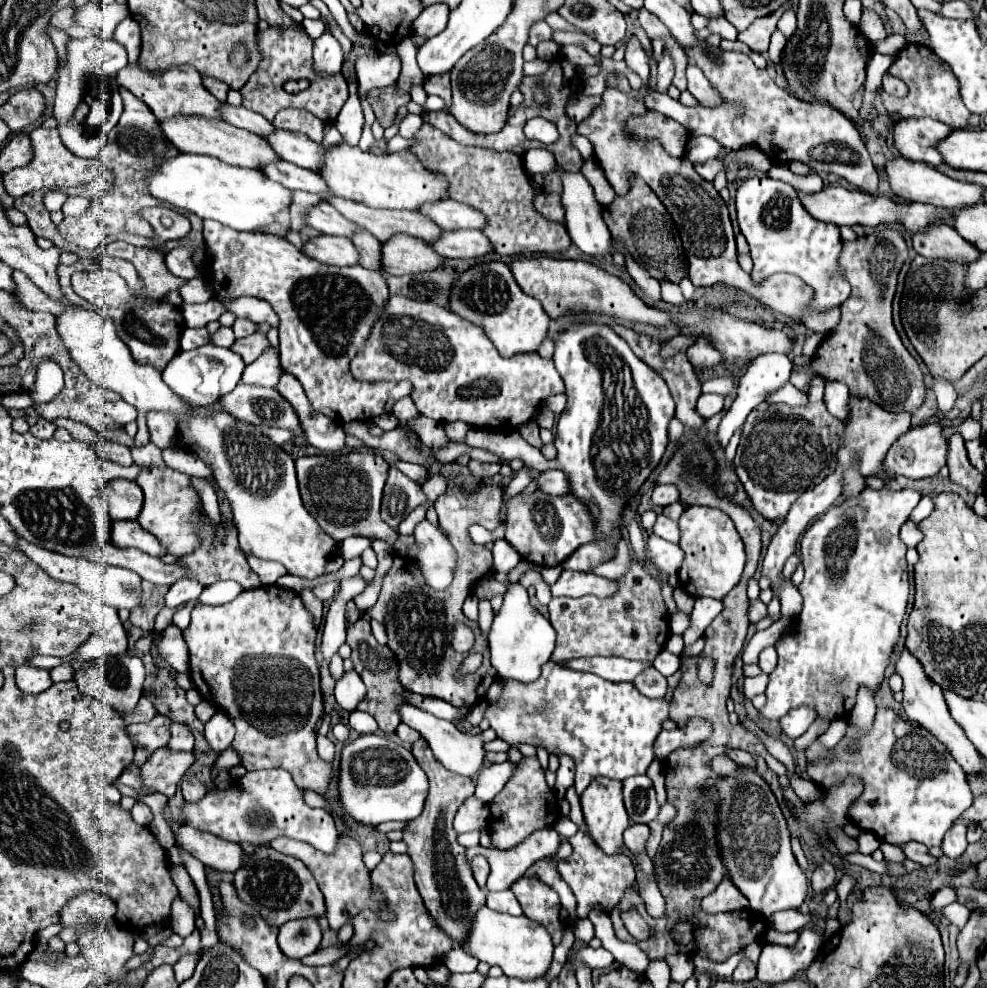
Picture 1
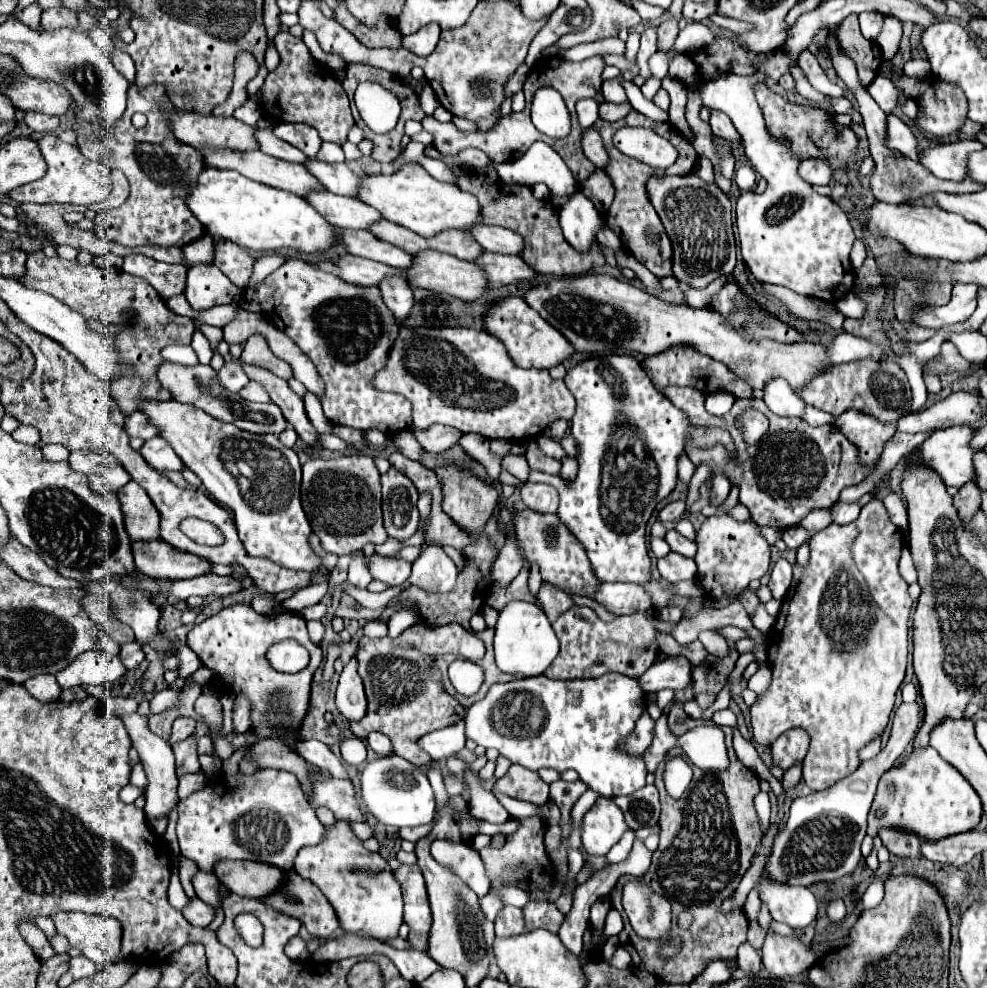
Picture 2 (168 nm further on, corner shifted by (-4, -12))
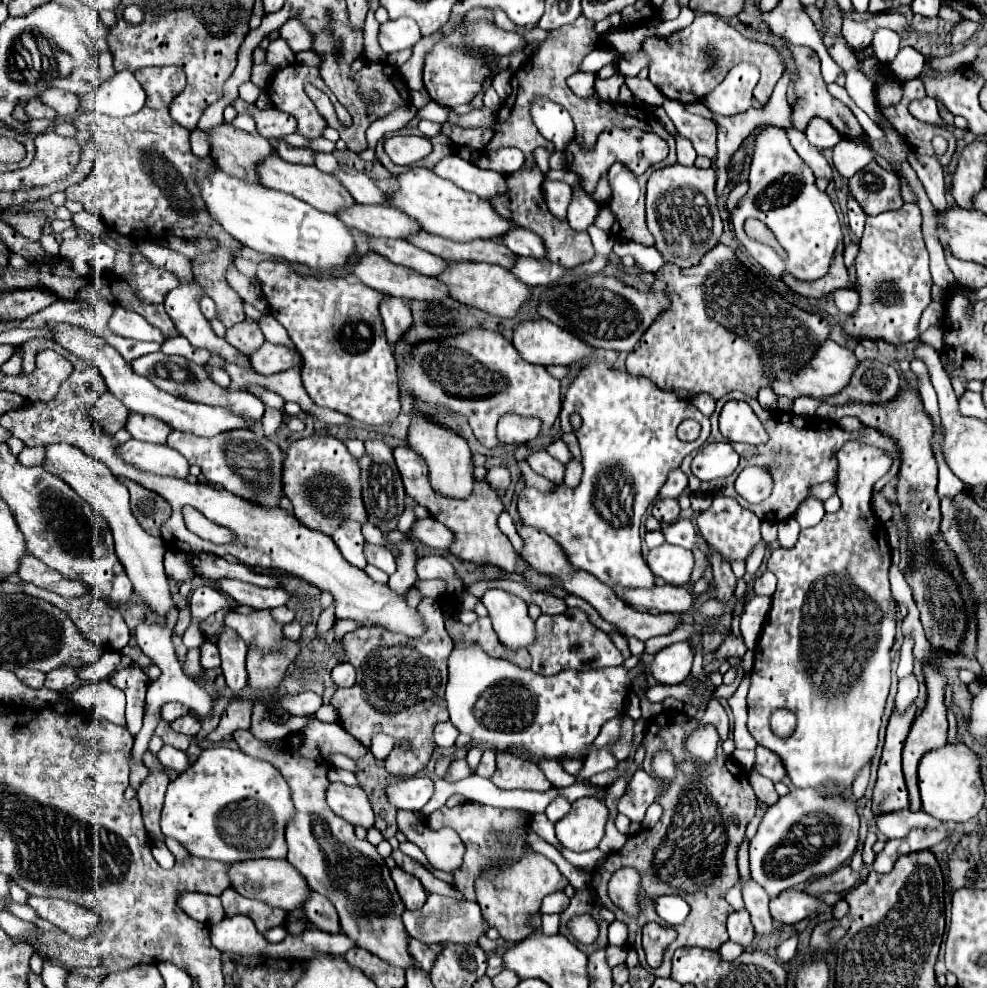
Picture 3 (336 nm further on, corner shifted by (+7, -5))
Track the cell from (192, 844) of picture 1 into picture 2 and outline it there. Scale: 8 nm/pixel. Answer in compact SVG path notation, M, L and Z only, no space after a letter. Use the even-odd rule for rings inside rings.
M217 861L213 873L231 893L253 899L273 893L285 877L279 867L257 861Z

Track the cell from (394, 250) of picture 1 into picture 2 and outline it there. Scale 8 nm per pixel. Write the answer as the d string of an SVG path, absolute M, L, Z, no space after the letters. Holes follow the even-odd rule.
M423 251L415 253L415 265L407 269L407 281L411 287L421 287L421 289L431 289L435 293L447 293L463 301L473 301L483 295L485 287L489 285L487 279L483 277L481 269L475 263L461 261L457 257L445 255L445 253L435 253L435 251Z

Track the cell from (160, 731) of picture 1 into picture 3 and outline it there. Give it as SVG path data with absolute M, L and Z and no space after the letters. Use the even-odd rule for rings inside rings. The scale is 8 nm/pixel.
M168 702L168 704L164 704L164 708L162 708L162 718L164 718L166 722L172 722L172 720L176 720L176 718L188 714L188 712L190 712L190 710L188 710L186 706L180 706L178 702Z

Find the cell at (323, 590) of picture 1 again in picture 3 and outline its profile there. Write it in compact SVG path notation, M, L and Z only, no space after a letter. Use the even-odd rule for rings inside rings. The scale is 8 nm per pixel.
M280 606L280 608L274 608L274 610L270 610L270 612L272 612L272 618L274 618L278 624L282 624L282 626L294 620L294 612L292 612L288 606Z

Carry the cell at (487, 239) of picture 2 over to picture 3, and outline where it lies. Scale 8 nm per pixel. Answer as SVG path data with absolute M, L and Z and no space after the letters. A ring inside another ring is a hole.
M516 228L516 230L510 230L506 236L500 238L502 244L506 244L514 254L518 256L530 256L530 258L546 258L546 246L544 246L544 240L526 230L526 228Z

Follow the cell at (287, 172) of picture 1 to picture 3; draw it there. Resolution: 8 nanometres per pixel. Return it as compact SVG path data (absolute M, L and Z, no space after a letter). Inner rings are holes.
M356 204L340 212L340 220L348 228L356 228L366 232L368 236L378 238L410 238L412 234L420 232L422 226L408 218L404 212L392 206L364 206Z

